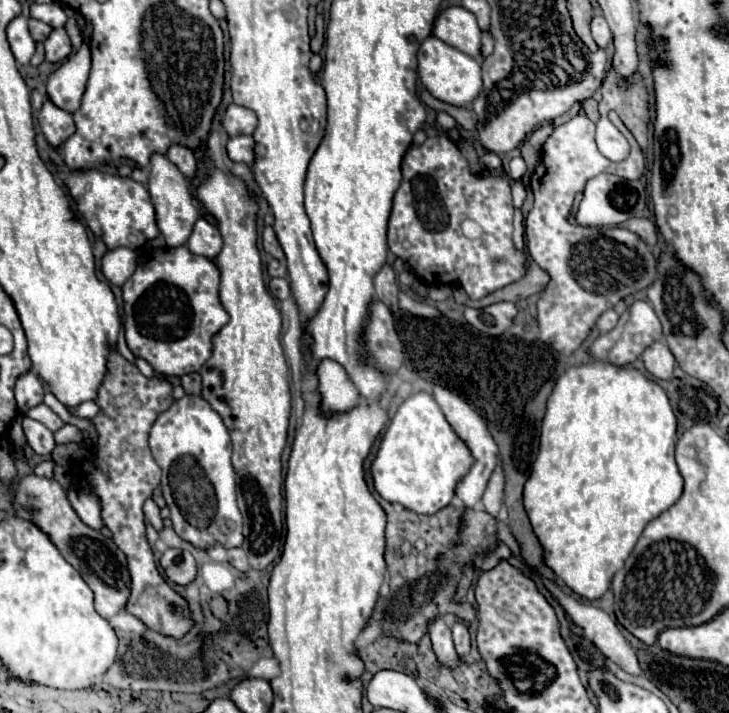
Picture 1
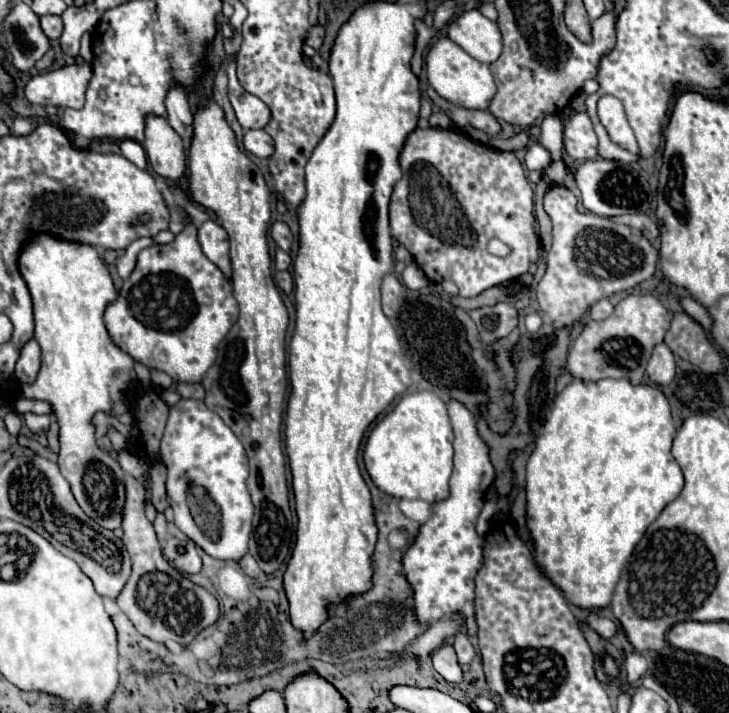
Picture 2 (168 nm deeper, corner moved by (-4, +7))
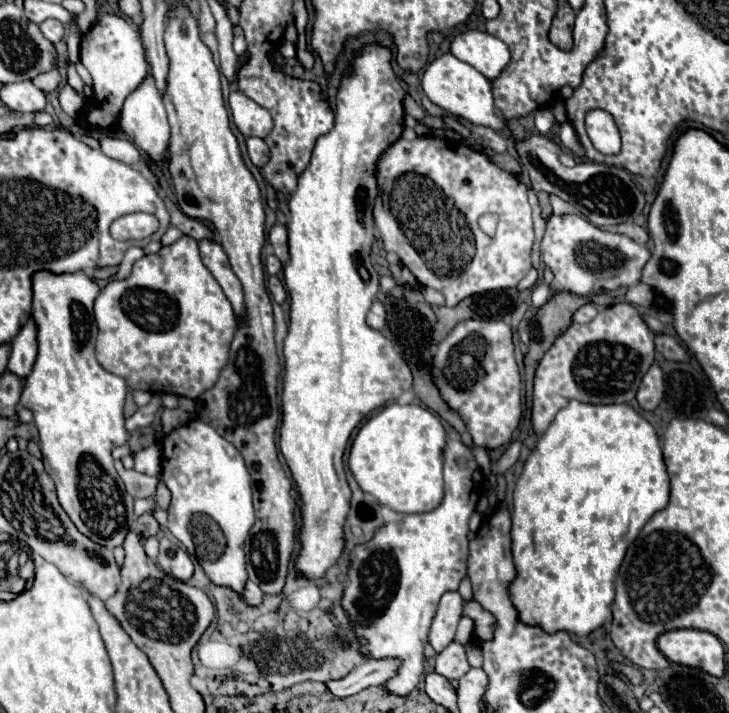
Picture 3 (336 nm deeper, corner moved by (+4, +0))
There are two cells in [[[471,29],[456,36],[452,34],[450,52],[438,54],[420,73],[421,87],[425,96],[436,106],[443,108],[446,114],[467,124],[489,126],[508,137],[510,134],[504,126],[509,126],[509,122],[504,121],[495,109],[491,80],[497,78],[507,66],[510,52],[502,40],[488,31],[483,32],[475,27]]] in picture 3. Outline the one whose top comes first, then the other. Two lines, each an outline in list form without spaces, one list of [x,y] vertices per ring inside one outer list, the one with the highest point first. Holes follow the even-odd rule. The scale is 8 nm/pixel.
[[[475,27],[471,29],[456,36],[452,34],[450,52],[491,81],[507,66],[510,52],[502,40],[492,36],[488,31],[483,32]]]
[[[447,52],[438,54],[435,60],[427,63],[420,75],[425,96],[436,106],[443,108],[446,114],[453,115],[467,124],[489,126],[494,131],[510,136],[508,130],[504,129],[504,126],[509,126],[509,122],[504,121],[495,109],[491,81],[476,68]]]

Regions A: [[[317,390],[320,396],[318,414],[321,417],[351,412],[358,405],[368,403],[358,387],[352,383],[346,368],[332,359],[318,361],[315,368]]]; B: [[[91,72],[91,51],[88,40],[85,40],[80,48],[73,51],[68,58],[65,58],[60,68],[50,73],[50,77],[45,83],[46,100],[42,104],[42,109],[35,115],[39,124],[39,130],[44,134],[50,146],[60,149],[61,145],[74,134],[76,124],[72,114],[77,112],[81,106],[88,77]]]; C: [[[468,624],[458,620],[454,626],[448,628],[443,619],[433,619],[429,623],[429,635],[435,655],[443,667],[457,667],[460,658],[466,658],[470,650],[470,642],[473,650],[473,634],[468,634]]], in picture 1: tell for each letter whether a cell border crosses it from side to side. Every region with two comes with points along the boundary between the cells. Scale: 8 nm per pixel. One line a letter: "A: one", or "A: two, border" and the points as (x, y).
A: one
B: two, border (47, 96), (52, 102), (71, 114)
C: two, border (451, 628), (454, 649), (460, 657)

